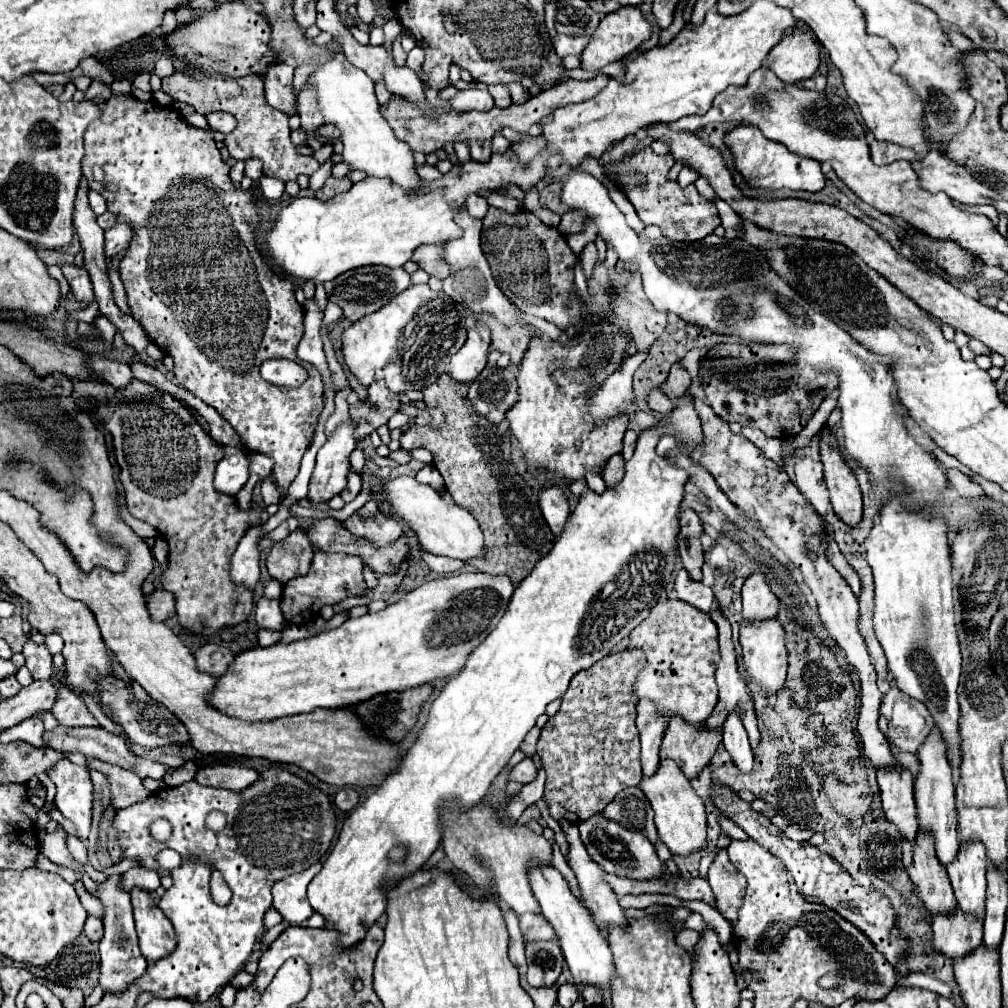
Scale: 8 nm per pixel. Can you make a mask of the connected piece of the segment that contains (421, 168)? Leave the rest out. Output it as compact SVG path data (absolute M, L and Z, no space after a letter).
M427 163L416 164L415 169L417 169L418 175L426 181L433 181L442 177L442 174L436 166L432 166Z

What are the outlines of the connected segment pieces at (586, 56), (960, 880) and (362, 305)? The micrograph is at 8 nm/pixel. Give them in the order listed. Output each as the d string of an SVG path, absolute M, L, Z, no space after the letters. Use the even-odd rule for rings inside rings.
M627 5L623 9L617 9L615 13L609 13L601 19L601 23L595 29L589 45L581 53L581 67L587 69L587 71L599 71L605 65L609 65L609 63L629 55L631 51L635 51L651 35L653 35L653 25L637 5Z
M971 845L971 849L961 849L955 865L951 865L947 873L957 899L957 909L983 921L987 885L987 857L983 857L983 845Z
M373 265L373 267L359 267L359 269L351 269L347 273L341 273L339 277L335 277L335 281L325 283L325 291L327 291L327 299L331 303L339 305L343 309L343 315L353 323L353 321L381 309L391 297L395 297L409 285L411 285L409 273L405 273L401 267L387 269L383 265Z

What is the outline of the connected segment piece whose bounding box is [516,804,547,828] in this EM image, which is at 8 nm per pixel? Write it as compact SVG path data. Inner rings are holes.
M535 804L530 805L523 812L523 815L519 818L519 820L516 821L516 823L520 825L527 824L530 820L535 818L543 828L547 827L546 822L542 819L541 814Z

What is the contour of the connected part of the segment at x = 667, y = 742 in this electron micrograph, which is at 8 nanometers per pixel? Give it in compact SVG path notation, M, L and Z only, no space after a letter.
M673 717L665 729L659 759L673 759L685 771L687 779L695 779L711 763L719 743L721 729L691 729L691 725L683 725L679 717Z

